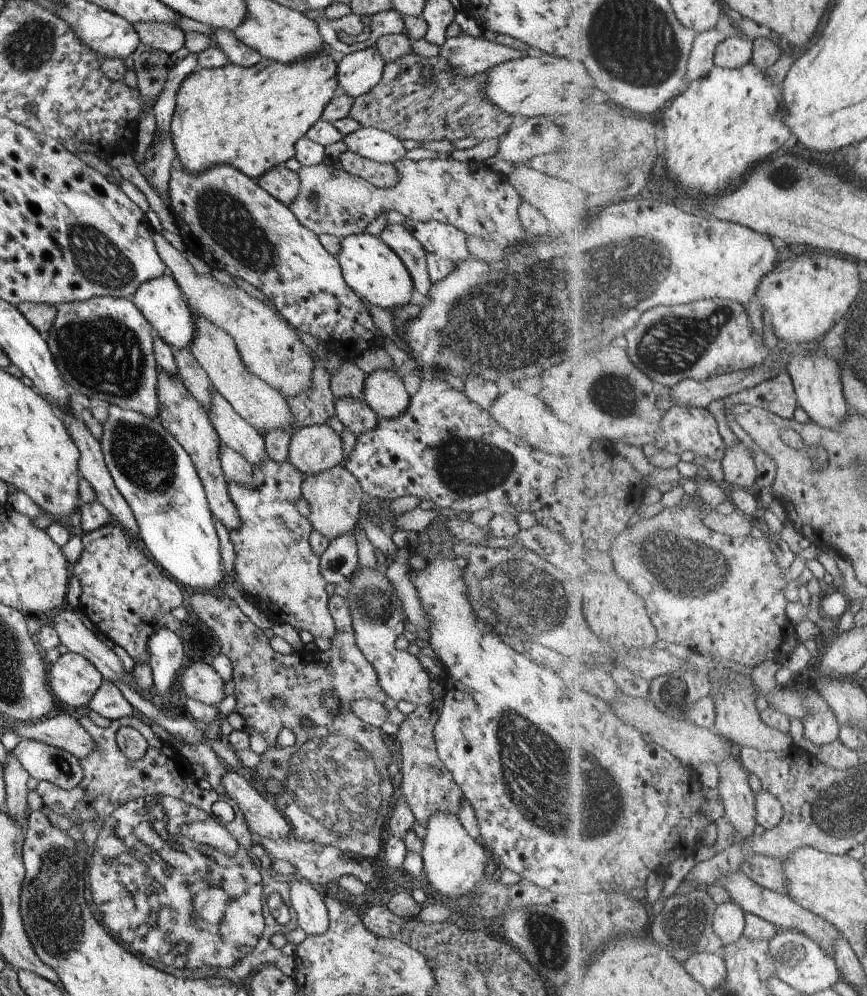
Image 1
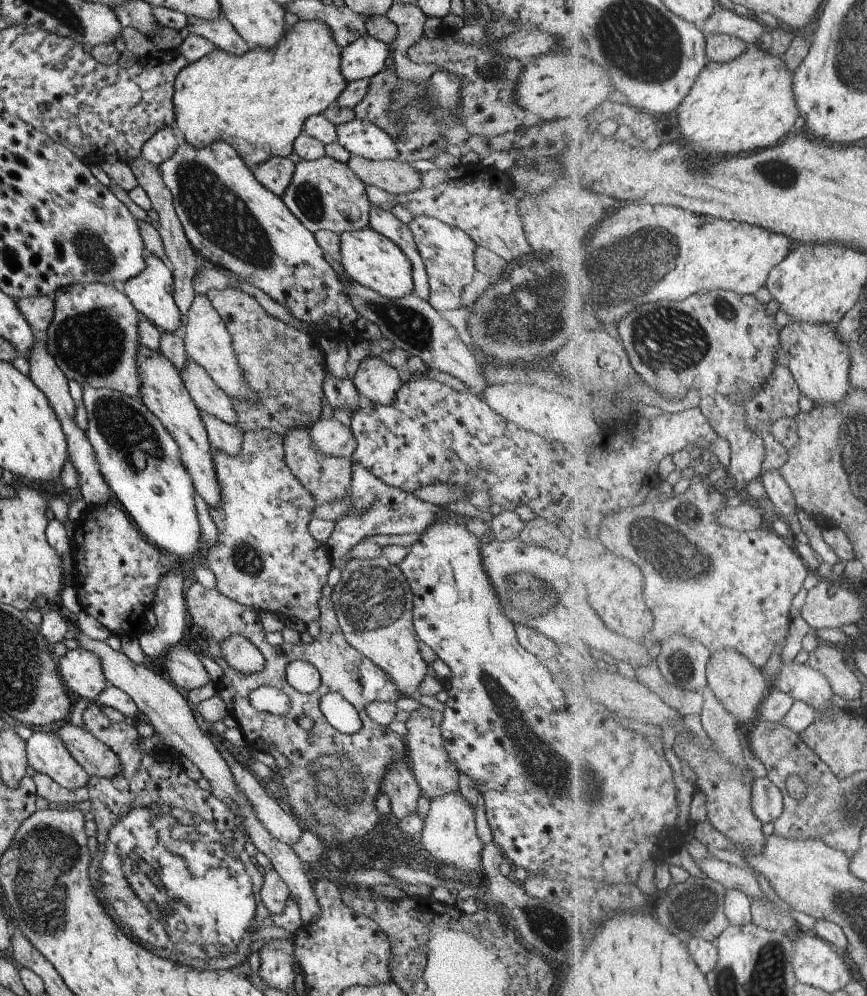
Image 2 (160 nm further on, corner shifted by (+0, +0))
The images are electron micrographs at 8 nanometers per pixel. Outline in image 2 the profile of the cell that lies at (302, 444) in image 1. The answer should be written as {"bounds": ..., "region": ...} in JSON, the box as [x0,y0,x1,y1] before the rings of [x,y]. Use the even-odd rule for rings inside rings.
{"bounds":[308,418,355,459],"region":[[[317,418],[308,431],[314,449],[321,454],[349,459],[355,448],[350,427],[333,418]]]}

